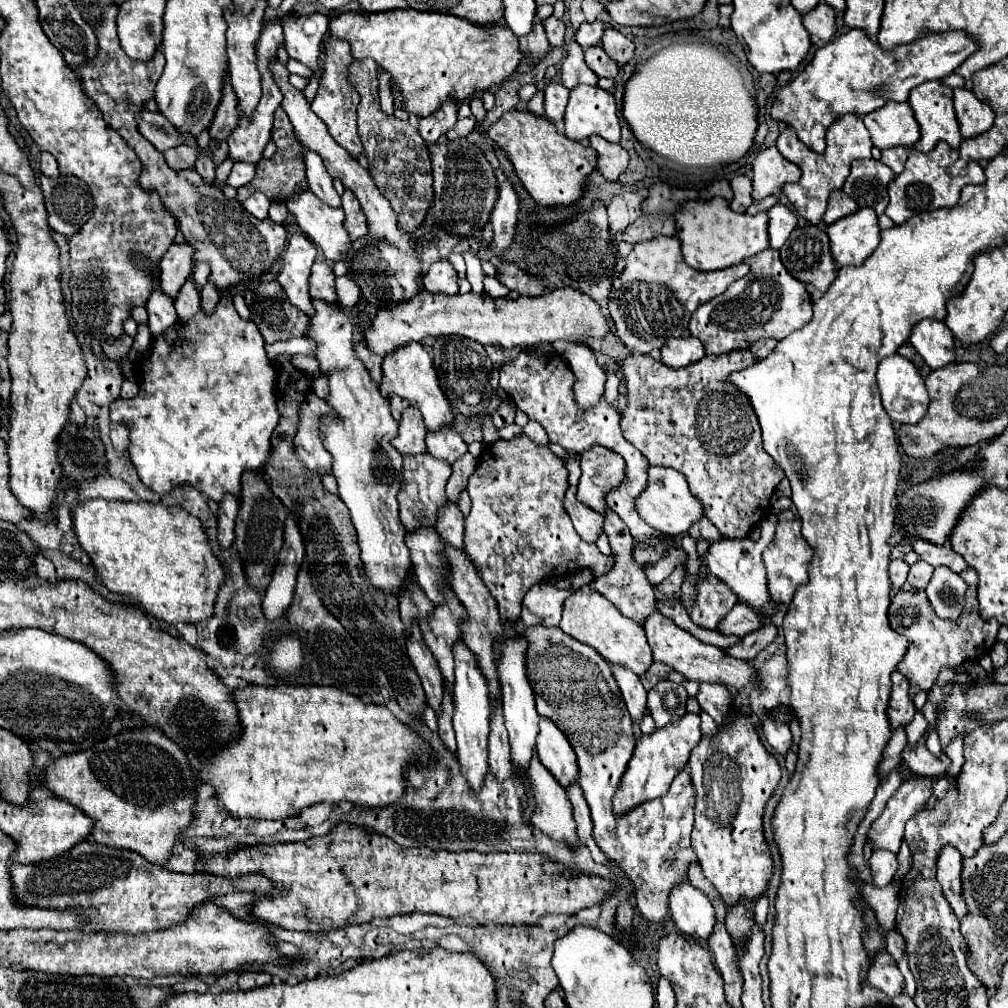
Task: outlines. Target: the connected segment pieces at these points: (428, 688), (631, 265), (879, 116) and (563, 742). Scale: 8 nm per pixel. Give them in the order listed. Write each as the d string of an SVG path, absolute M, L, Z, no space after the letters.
M414 627L414 633L408 637L408 657L414 663L426 697L428 697L428 705L434 709L436 715L442 713L442 697L444 697L444 689L442 689L442 675L438 669L436 659L432 657L430 649L424 645L424 639L420 637L420 627Z
M656 237L652 241L636 243L632 253L624 261L624 269L622 269L620 277L616 277L612 281L612 289L610 289L608 315L612 319L614 333L626 347L630 347L634 351L640 351L644 355L650 353L652 349L660 349L660 345L664 345L666 337L676 337L676 331L686 331L688 329L690 315L702 303L706 303L706 301L714 299L716 295L724 293L730 283L738 281L748 271L750 271L750 267L746 263L726 267L724 271L712 271L712 273L696 271L696 269L692 269L684 263L682 253L680 253L680 241L676 237Z
M888 103L872 113L866 113L862 117L866 129L870 131L870 137L872 137L872 143L878 147L878 149L888 149L888 147L912 147L918 139L920 139L920 125L918 121L914 119L914 111L908 103Z
M540 719L536 751L540 763L544 763L544 767L554 775L560 787L568 789L578 779L576 753L572 751L566 735L550 719Z

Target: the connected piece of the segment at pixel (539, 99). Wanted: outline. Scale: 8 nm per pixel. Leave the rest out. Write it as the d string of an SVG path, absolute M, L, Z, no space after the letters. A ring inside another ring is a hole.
M536 91L536 95L526 103L526 111L538 117L544 117L544 93L542 91Z

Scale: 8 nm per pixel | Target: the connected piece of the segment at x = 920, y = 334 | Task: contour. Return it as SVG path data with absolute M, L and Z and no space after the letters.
M922 319L912 327L910 339L914 349L932 367L940 369L954 361L954 337L944 321Z

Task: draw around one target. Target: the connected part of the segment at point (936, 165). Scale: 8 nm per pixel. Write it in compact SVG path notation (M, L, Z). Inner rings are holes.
M944 141L938 143L930 153L920 153L916 149L910 149L906 169L888 185L890 203L886 207L886 215L896 223L904 223L916 213L922 211L934 211L940 207L954 207L960 199L960 191L968 183L984 183L984 173L979 162L970 161L958 177L950 177L948 167L958 159L958 153L948 147Z

